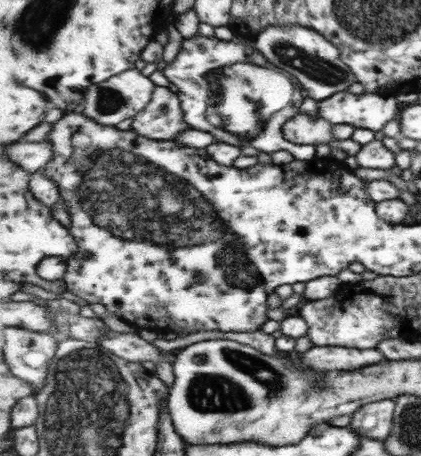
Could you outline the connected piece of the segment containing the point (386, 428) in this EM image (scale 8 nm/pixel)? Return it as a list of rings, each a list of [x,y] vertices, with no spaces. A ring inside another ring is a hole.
[[[395,399],[374,401],[352,413],[349,427],[358,434],[384,440],[392,433],[395,413]]]

